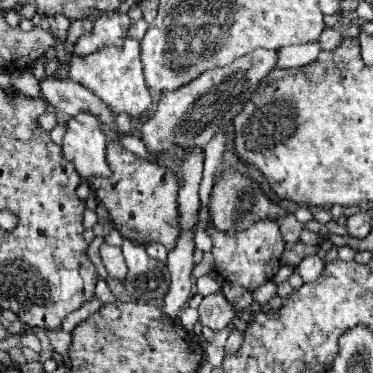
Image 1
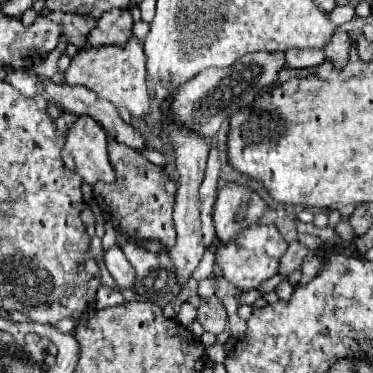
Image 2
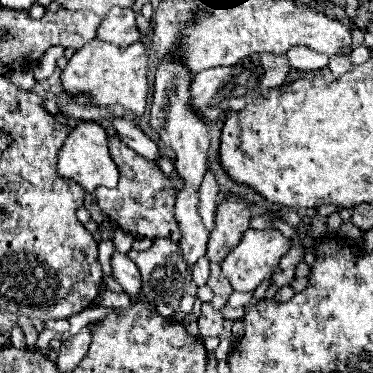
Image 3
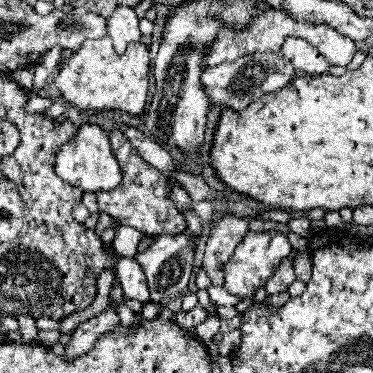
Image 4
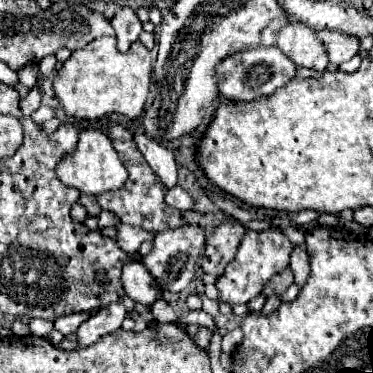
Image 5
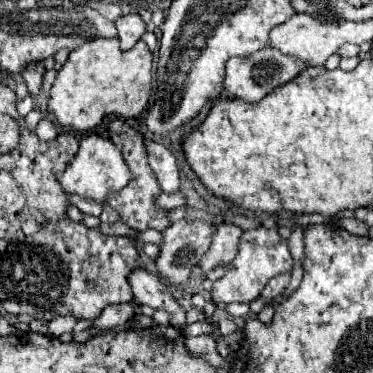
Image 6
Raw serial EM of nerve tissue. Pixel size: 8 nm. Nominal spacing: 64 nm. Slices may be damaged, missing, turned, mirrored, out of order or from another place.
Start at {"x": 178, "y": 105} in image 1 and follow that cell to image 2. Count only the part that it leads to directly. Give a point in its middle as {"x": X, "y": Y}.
{"x": 201, "y": 105}

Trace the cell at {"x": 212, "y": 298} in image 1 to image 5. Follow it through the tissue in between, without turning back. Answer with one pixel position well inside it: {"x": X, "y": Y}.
{"x": 204, "y": 339}

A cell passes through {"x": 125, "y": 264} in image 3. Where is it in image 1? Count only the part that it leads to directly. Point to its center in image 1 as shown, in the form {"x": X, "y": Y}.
{"x": 113, "y": 259}

